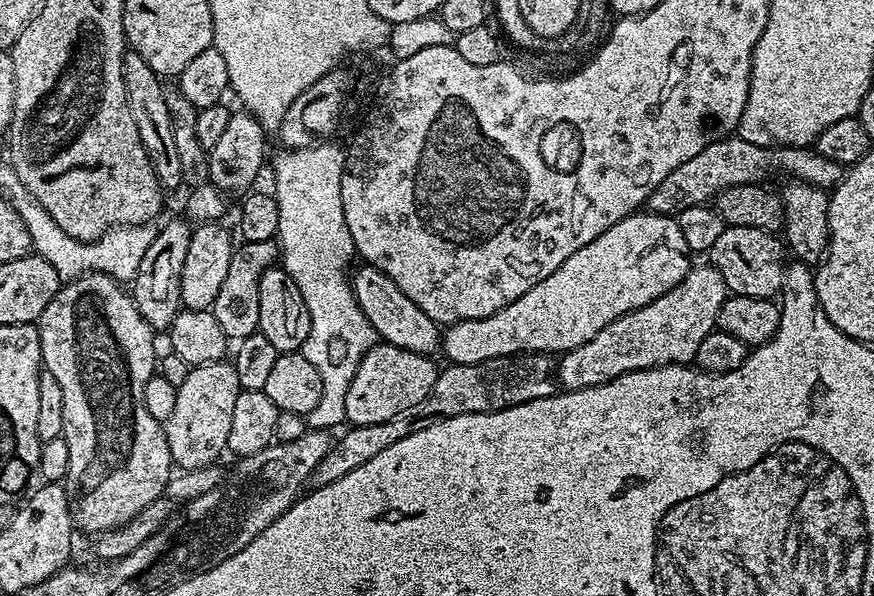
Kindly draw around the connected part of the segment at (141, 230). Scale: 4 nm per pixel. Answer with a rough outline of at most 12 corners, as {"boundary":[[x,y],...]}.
{"boundary":[[21,184],[8,192],[32,252],[71,282],[104,272],[130,282],[157,229],[66,234]]}

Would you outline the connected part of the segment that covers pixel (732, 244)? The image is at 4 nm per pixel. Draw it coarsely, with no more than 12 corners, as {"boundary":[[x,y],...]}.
{"boundary":[[725,226],[710,263],[731,295],[783,289],[779,235]]}

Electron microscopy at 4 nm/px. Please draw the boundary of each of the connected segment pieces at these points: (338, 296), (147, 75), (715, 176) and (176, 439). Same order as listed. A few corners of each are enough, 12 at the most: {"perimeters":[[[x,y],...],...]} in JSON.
{"perimeters":[[[345,149],[281,151],[278,256],[310,310],[312,430],[378,340],[354,298]],[[124,53],[126,106],[165,189],[184,175],[165,85]],[[733,134],[682,162],[646,208],[675,218],[779,172],[831,190],[842,168],[812,146]],[[227,359],[190,367],[163,421],[177,469],[225,455],[241,390]]]}

